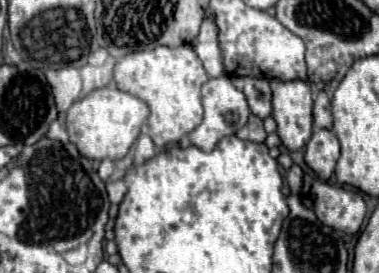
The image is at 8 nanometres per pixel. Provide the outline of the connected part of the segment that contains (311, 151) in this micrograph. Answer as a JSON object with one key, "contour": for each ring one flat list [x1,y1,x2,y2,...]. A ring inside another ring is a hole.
{"contour":[[330,129,316,131,306,143,304,161,324,181,328,181,330,175,334,173,338,157,340,157,340,143]]}

